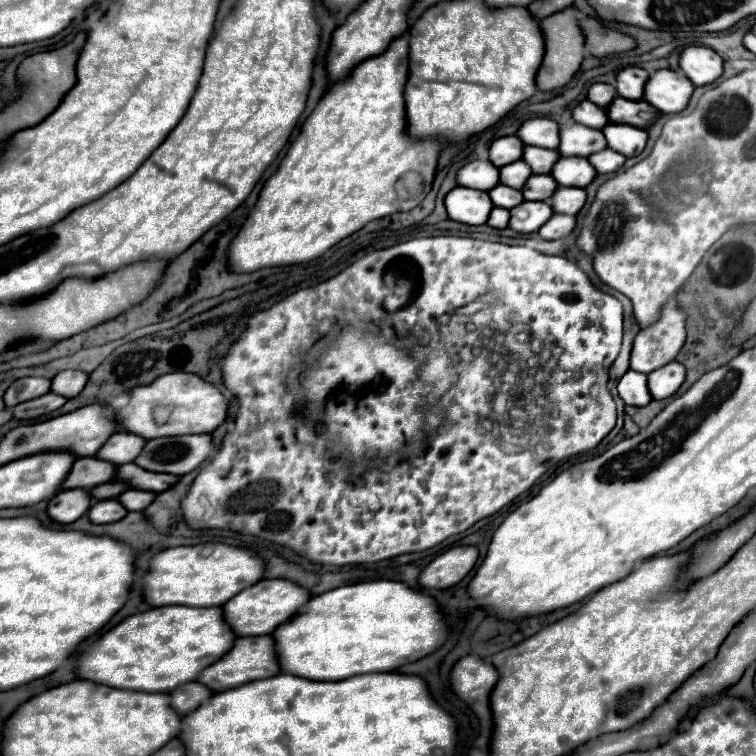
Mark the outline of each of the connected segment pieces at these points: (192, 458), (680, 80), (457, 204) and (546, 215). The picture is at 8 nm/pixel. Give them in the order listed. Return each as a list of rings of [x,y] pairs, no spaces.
[[[185,434],[149,440],[135,464],[149,472],[183,476],[199,468],[213,452],[211,434]]]
[[[657,70],[645,84],[645,100],[653,104],[661,114],[679,114],[687,108],[693,94],[693,82],[673,70]]]
[[[457,186],[447,194],[445,206],[451,220],[471,224],[471,226],[485,224],[489,218],[489,212],[493,210],[493,204],[487,192],[463,188],[463,186]]]
[[[523,202],[511,210],[509,228],[519,234],[537,232],[553,214],[553,208],[547,202]]]

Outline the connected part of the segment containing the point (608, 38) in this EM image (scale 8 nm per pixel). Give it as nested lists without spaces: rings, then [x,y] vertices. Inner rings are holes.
[[[585,16],[579,20],[579,26],[585,36],[587,52],[595,58],[603,58],[609,54],[621,54],[621,52],[635,48],[633,38],[629,38],[617,30],[601,26],[601,20],[597,20],[597,18]],[[605,30],[609,30],[609,32],[605,32]]]

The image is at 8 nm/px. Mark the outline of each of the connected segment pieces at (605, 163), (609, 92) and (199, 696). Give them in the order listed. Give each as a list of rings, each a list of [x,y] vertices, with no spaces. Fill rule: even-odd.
[[[605,148],[603,152],[595,152],[587,160],[595,166],[595,170],[599,174],[613,174],[625,164],[625,156],[615,152],[615,150],[611,150],[611,148]]]
[[[593,84],[589,88],[589,96],[587,96],[593,104],[601,106],[601,108],[607,108],[615,98],[617,98],[617,92],[611,84]]]
[[[191,682],[191,684],[183,684],[183,688],[175,688],[175,692],[171,692],[171,706],[181,714],[191,714],[195,708],[199,708],[205,700],[211,698],[211,690],[201,684],[201,682]]]

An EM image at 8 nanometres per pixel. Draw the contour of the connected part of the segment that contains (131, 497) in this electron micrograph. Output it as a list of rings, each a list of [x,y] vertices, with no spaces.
[[[129,488],[127,492],[123,492],[123,496],[119,496],[121,504],[127,508],[127,510],[139,510],[143,512],[153,500],[155,500],[155,492],[147,492],[147,490],[137,490],[137,488]]]

